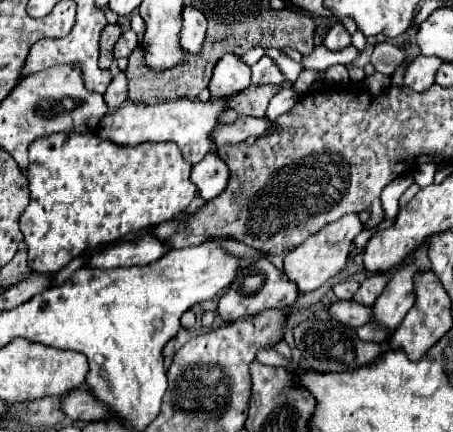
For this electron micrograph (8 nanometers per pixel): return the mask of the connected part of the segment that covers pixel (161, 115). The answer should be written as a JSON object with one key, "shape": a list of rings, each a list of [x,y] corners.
{"shape":[[[177,99],[171,103],[157,103],[157,105],[123,105],[109,113],[97,135],[109,139],[117,145],[137,145],[137,143],[175,143],[183,157],[197,165],[209,151],[213,151],[213,141],[209,139],[211,129],[219,123],[217,117],[225,111],[225,99],[211,99],[211,101],[191,101],[191,99]]]}

